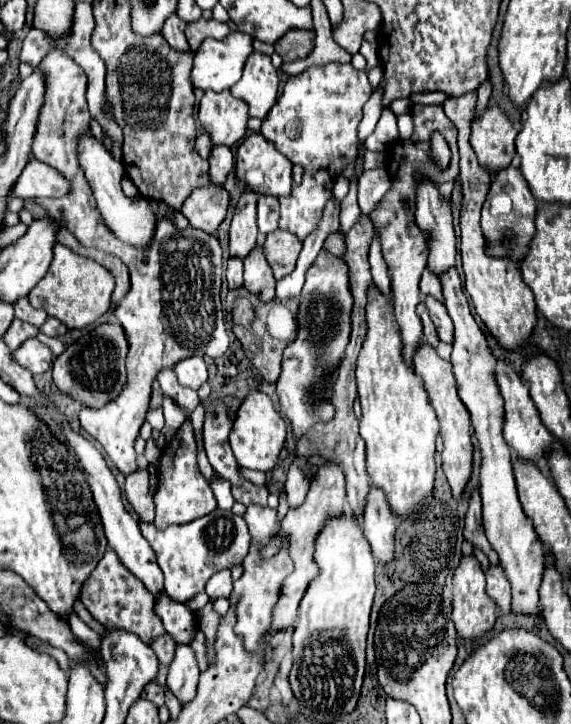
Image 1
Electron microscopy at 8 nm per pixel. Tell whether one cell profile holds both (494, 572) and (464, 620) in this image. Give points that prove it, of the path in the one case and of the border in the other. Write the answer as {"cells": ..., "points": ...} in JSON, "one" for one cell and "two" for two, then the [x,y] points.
{"cells":"two","points":[[484,573],[486,575],[487,595],[489,595],[489,597],[493,599],[494,604],[497,604],[499,614]]}

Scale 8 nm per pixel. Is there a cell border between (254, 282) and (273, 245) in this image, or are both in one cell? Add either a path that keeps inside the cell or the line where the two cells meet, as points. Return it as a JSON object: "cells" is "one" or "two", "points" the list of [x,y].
{"cells":"two","points":[[260,244],[262,246],[262,250],[264,251],[265,257],[267,258],[269,265],[271,266],[273,275],[275,276],[276,280]]}

